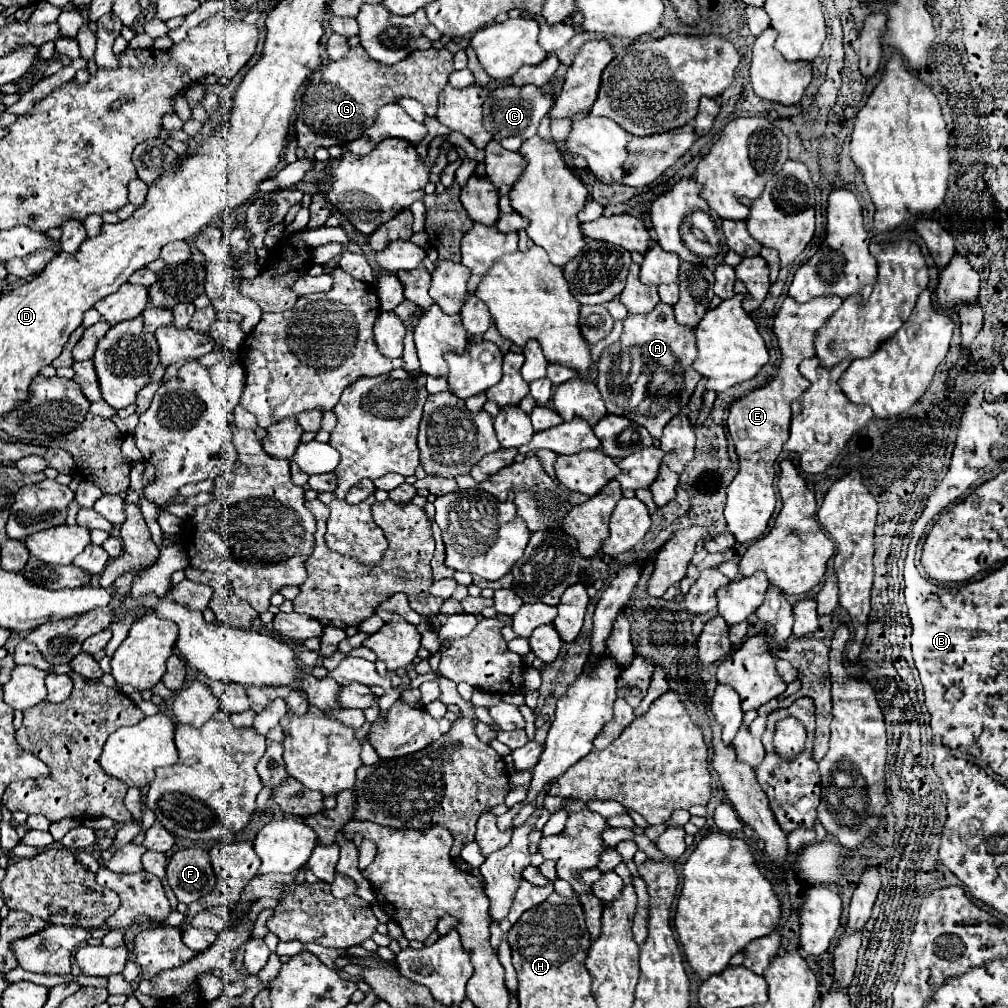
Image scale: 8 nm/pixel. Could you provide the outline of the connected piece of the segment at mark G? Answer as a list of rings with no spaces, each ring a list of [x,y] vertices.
[[[362,46],[350,48],[350,52],[336,62],[328,62],[310,76],[310,82],[300,98],[300,108],[296,114],[296,140],[298,146],[306,150],[306,158],[313,160],[309,170],[314,169],[314,150],[332,144],[346,146],[348,142],[362,136],[366,128],[374,122],[374,114],[380,106],[396,102],[398,98],[416,98],[426,108],[428,116],[436,114],[438,94],[442,86],[448,84],[448,76],[454,72],[452,54],[446,48],[416,50],[406,60],[386,66],[372,60]]]

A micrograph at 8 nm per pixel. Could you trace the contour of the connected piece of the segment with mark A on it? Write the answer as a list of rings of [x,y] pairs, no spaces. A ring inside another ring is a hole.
[[[658,302],[656,308],[648,314],[626,316],[620,340],[602,350],[596,386],[610,414],[626,416],[628,420],[642,424],[652,434],[652,438],[660,438],[662,428],[688,404],[698,380],[702,378],[692,368],[694,358],[694,332],[690,328],[682,328],[682,324],[674,320],[672,306]],[[642,372],[652,374],[652,384],[650,390],[636,392],[632,390],[632,382],[636,382]],[[634,394],[638,398],[638,404],[632,402]]]

